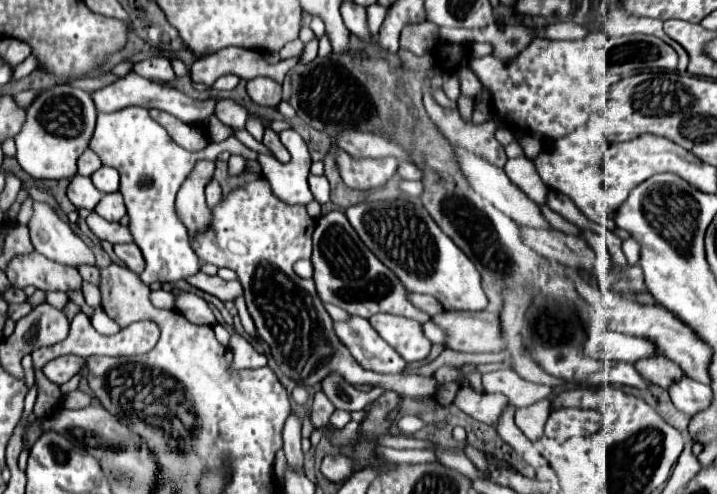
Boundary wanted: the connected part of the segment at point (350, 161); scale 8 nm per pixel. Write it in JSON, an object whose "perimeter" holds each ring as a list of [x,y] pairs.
{"perimeter":[[[339,151],[337,163],[343,181],[351,189],[381,189],[385,183],[397,173],[399,159],[383,157],[383,159],[353,159],[349,153]]]}

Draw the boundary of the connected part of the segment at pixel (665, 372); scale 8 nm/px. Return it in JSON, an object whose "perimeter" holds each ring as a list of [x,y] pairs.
{"perimeter":[[[657,357],[657,359],[643,359],[639,363],[635,363],[635,369],[639,371],[639,375],[663,389],[671,387],[671,383],[677,383],[679,379],[685,377],[685,373],[681,371],[681,367],[677,363],[673,363],[667,357]]]}

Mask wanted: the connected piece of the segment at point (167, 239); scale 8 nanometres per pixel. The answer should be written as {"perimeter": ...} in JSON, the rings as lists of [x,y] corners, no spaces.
{"perimeter":[[[121,109],[115,113],[100,113],[97,116],[95,131],[89,141],[89,147],[101,157],[103,165],[111,165],[121,175],[121,193],[127,205],[127,215],[131,217],[129,229],[133,233],[135,243],[139,249],[143,249],[145,257],[145,271],[139,275],[139,279],[145,285],[151,285],[155,281],[159,283],[175,283],[179,279],[185,279],[189,275],[195,275],[201,271],[201,259],[195,255],[195,251],[189,245],[187,239],[187,227],[181,223],[175,211],[175,195],[193,169],[195,161],[201,157],[217,159],[221,151],[229,151],[233,155],[243,155],[247,159],[257,159],[257,153],[247,149],[243,143],[239,143],[235,137],[213,143],[201,153],[189,153],[175,145],[167,131],[155,123],[147,109]]]}

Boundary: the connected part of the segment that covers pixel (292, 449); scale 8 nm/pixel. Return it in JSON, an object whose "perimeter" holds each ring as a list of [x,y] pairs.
{"perimeter":[[[291,413],[283,427],[283,451],[287,455],[287,463],[295,467],[303,467],[301,453],[301,419],[297,413]]]}

